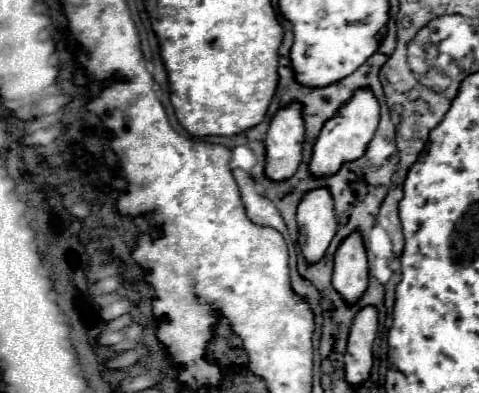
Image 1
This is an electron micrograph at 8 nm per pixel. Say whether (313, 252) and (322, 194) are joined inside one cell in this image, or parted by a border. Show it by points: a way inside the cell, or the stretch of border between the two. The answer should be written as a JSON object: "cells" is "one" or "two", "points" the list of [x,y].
{"cells":"one","points":[[318,224]]}

